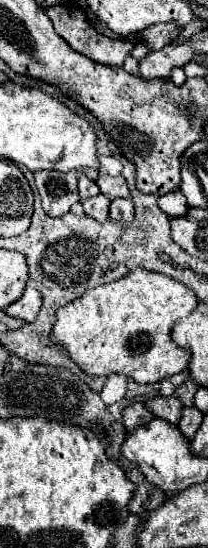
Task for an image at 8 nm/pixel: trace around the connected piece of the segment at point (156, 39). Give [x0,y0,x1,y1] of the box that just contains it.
[143,24,181,50]

